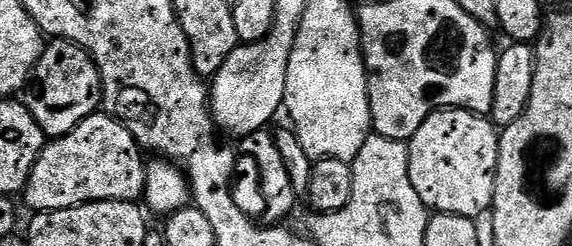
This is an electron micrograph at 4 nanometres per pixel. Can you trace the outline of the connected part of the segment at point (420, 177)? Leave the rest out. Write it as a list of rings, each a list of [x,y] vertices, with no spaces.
[[[443,108],[429,114],[409,139],[412,188],[431,211],[477,219],[494,205],[500,134],[489,117]]]

